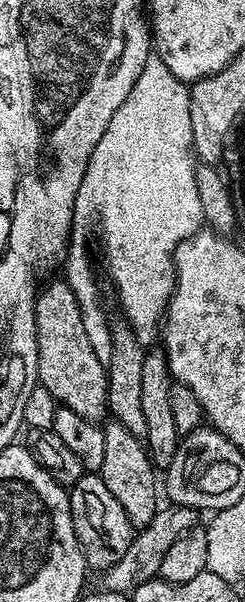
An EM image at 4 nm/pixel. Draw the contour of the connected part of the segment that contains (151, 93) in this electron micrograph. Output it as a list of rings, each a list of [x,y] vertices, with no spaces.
[[[152,54],[147,58],[144,70],[140,70],[140,78],[136,78],[136,86],[132,86],[132,94],[128,94],[128,98],[124,98],[124,106],[120,106],[120,110],[116,110],[116,114],[112,114],[112,122],[108,122],[108,130],[104,130],[104,138],[100,138],[100,142],[96,142],[96,150],[92,150],[88,170],[84,174],[84,182],[80,182],[80,190],[76,194],[74,230],[70,233],[70,246],[64,261],[64,269],[66,268],[64,279],[80,302],[80,310],[84,318],[84,330],[88,330],[88,342],[92,342],[92,350],[103,362],[110,359],[112,324],[111,321],[106,321],[106,312],[102,309],[101,302],[98,301],[98,284],[94,281],[94,268],[90,265],[90,252],[86,249],[86,243],[90,240],[90,231],[93,230],[94,223],[98,220],[99,226],[102,227],[102,244],[106,247],[106,264],[110,267],[110,276],[114,279],[115,286],[118,287],[118,300],[122,303],[123,310],[126,311],[127,317],[125,316],[125,319],[134,326],[154,323],[154,325],[157,325],[163,319],[166,303],[169,302],[170,295],[174,292],[174,251],[176,246],[180,246],[180,242],[184,242],[190,236],[193,236],[204,224],[202,211],[200,210],[200,193],[196,190],[196,160],[192,155],[193,142],[189,87],[174,77],[157,54]]]

